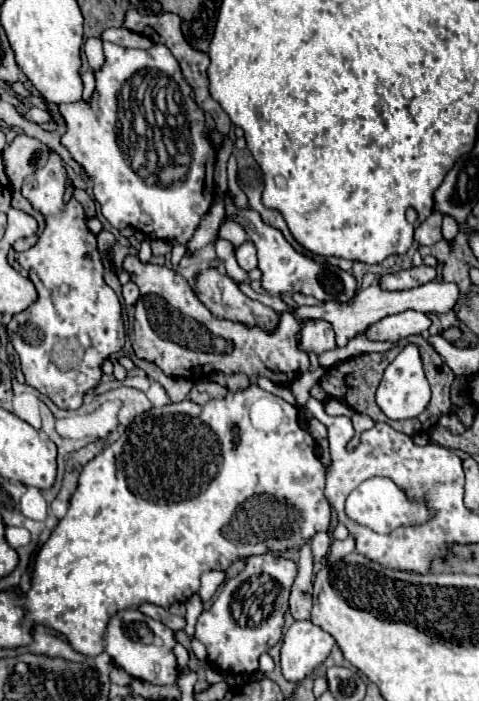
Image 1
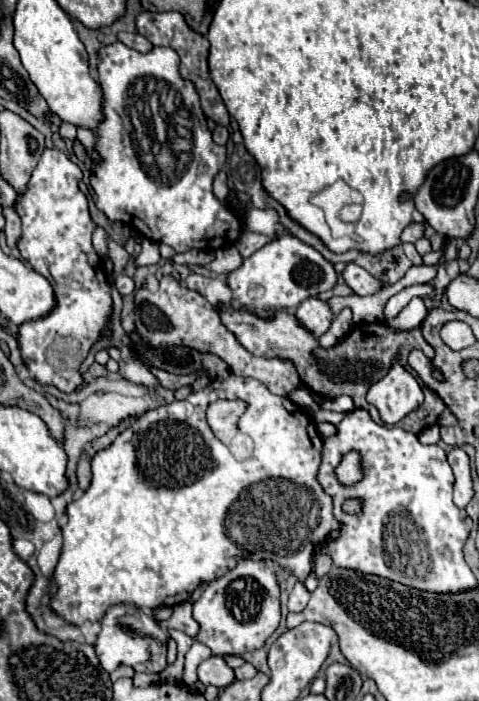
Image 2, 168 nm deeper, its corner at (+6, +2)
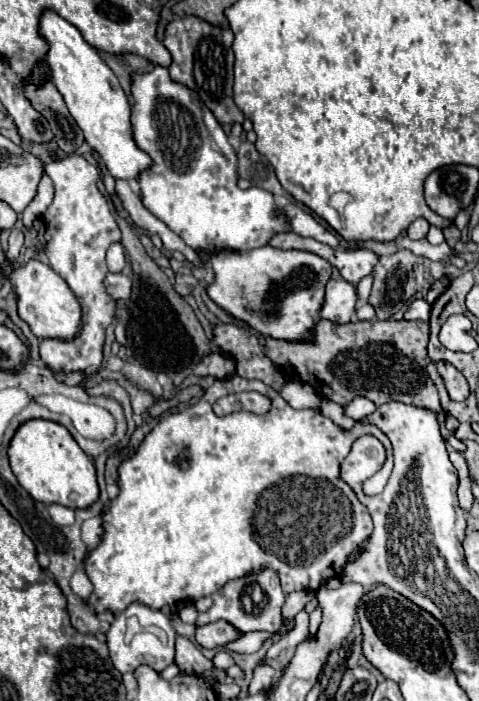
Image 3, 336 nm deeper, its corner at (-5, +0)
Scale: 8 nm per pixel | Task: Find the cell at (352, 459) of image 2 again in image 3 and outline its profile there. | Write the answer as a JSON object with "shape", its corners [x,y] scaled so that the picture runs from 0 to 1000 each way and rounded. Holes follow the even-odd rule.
{"shape":[[[484,536],[484,539],[468,539],[468,542],[451,542],[418,568],[413,576],[388,582],[384,588],[372,591],[355,591],[347,593],[292,633],[288,645],[259,656],[251,665],[251,682],[246,682],[246,693],[251,693],[251,705],[234,713],[234,725],[225,730],[217,730],[217,767],[213,776],[192,785],[180,796],[180,819],[188,825],[188,830],[196,833],[196,845],[188,847],[188,862],[196,864],[196,870],[209,876],[217,870],[234,870],[234,873],[255,873],[259,867],[267,867],[276,859],[296,859],[305,864],[313,864],[317,870],[334,870],[338,864],[359,864],[372,862],[376,856],[397,856],[409,859],[422,850],[443,850],[451,842],[459,842],[476,827],[493,827],[505,825],[522,816],[543,816],[551,810],[568,810],[589,830],[589,842],[593,847],[605,847],[614,842],[647,842],[660,845],[685,825],[706,825],[718,813],[718,805],[727,802],[731,790],[739,790],[777,762],[777,739],[768,725],[760,725],[760,719],[752,719],[752,713],[743,710],[743,705],[735,702],[731,693],[722,693],[722,688],[710,682],[710,662],[722,653],[722,648],[731,645],[731,636],[743,625],[752,625],[756,619],[777,619],[785,622],[802,636],[806,636],[806,656],[797,668],[775,682],[766,683],[758,690],[758,700],[768,708],[793,705],[806,693],[806,688],[814,682],[820,669],[820,641],[818,633],[802,616],[793,616],[793,611],[785,611],[781,605],[756,605],[743,602],[731,613],[714,613],[710,608],[701,608],[693,599],[685,599],[681,593],[672,593],[664,585],[614,585],[568,551],[543,545],[543,542],[514,542],[501,536]],[[509,556],[534,556],[551,565],[559,565],[568,571],[568,582],[559,585],[555,593],[539,593],[539,591],[522,591],[522,588],[493,588],[480,593],[447,593],[443,588],[443,576],[472,562],[484,559],[509,559]]]}

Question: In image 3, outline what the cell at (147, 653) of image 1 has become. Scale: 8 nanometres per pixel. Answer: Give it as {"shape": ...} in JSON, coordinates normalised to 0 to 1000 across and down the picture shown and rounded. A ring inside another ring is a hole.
{"shape":[[[280,859],[280,879],[288,882],[292,879],[292,890],[301,887],[301,893],[305,890],[322,890],[322,893],[330,893],[342,904],[347,904],[347,916],[338,916],[330,907],[322,907],[322,904],[309,904],[309,902],[296,902],[296,904],[284,904],[276,913],[271,913],[271,919],[263,919],[259,916],[259,904],[263,904],[263,884],[267,884],[267,879],[271,879],[271,873],[267,873],[267,867],[259,870],[259,873],[251,873],[246,879],[242,879],[242,884],[230,890],[230,899],[221,902],[221,916],[225,916],[225,924],[230,924],[230,936],[234,936],[234,944],[238,944],[238,950],[251,956],[251,959],[280,959],[292,947],[309,947],[309,950],[317,950],[322,956],[330,956],[330,959],[338,959],[351,947],[359,947],[363,944],[363,910],[367,910],[367,902],[363,902],[363,896],[359,896],[359,890],[355,890],[355,882],[342,882],[334,873],[326,873],[326,882],[322,884],[313,884],[317,879],[313,879],[313,870],[288,870],[284,873],[284,864],[296,864],[292,859]]]}

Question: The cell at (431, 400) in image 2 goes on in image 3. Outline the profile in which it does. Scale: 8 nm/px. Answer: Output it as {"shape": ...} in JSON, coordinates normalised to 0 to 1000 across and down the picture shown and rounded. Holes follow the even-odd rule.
{"shape":[[[668,456],[656,468],[651,488],[555,482],[555,508],[580,522],[605,522],[668,565],[714,579],[731,576],[743,565],[760,565],[785,579],[835,571],[843,576],[898,582],[914,591],[923,585],[914,556],[889,531],[898,519],[889,502],[894,479],[898,465],[885,456],[772,456],[727,462]]]}

